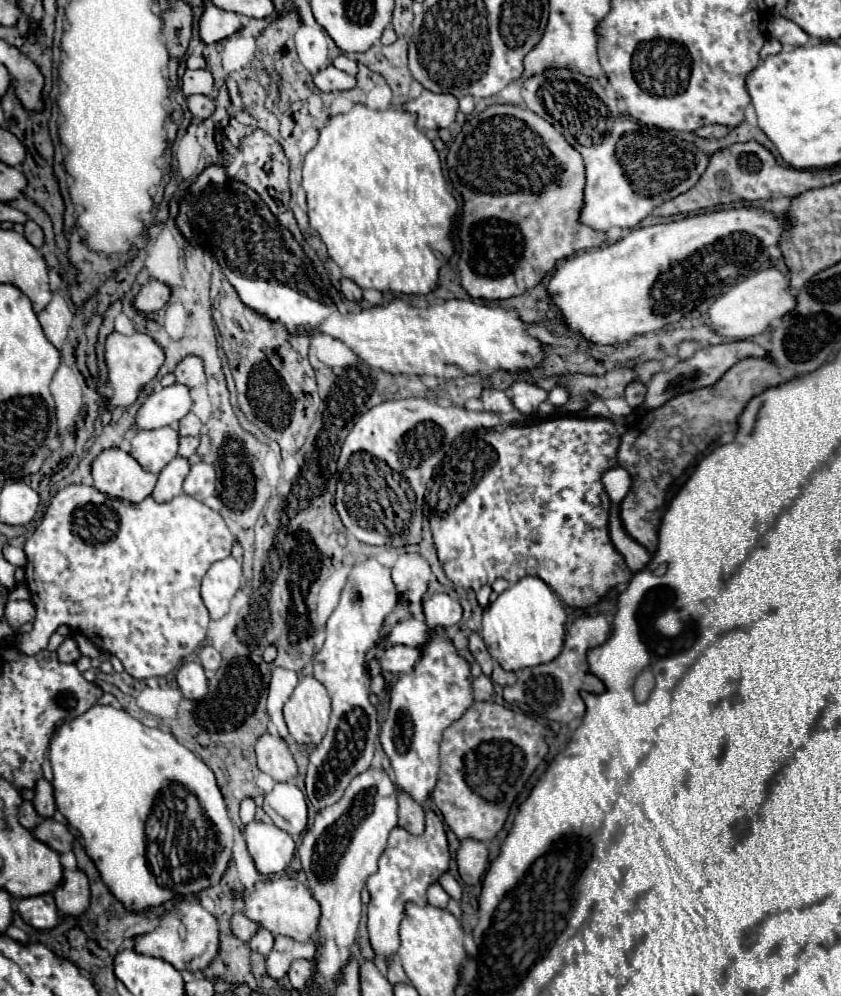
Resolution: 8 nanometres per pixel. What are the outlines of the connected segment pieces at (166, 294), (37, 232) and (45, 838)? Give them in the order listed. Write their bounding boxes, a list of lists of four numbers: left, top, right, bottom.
[[132,281,170,313],[24,221,44,249],[34,817,74,853]]

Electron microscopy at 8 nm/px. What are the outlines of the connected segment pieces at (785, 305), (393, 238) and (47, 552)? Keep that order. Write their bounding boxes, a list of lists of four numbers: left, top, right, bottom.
[[708,269,796,339],[302,105,458,295],[18,485,234,679]]

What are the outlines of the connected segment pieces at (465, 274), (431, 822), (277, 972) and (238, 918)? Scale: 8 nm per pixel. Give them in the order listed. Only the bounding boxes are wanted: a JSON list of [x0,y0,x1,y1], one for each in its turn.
[[448,105,608,299],[366,811,450,959],[266,935,316,979],[230,911,258,943]]

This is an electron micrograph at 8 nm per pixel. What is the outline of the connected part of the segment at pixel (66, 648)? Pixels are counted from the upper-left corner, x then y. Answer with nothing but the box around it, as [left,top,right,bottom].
[58,637,80,663]

